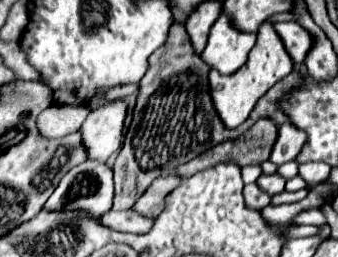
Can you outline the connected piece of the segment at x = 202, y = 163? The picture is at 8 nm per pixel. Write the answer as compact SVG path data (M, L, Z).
M259 119L241 137L215 145L213 149L201 153L193 161L181 165L177 169L177 173L181 177L191 177L191 175L199 173L201 169L215 167L217 163L223 163L223 161L235 161L241 167L243 165L259 165L269 159L275 141L277 141L277 125L271 119Z

